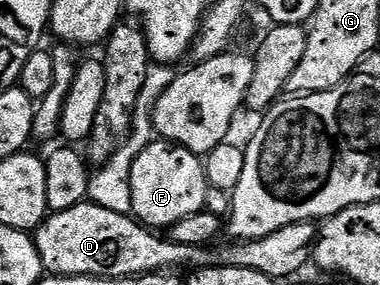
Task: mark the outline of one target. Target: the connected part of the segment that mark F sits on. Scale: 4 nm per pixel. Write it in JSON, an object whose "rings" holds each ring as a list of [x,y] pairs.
{"rings":[[[165,140],[151,141],[132,164],[132,214],[143,226],[154,232],[166,232],[180,220],[206,209],[206,168],[203,159],[188,148]]]}

